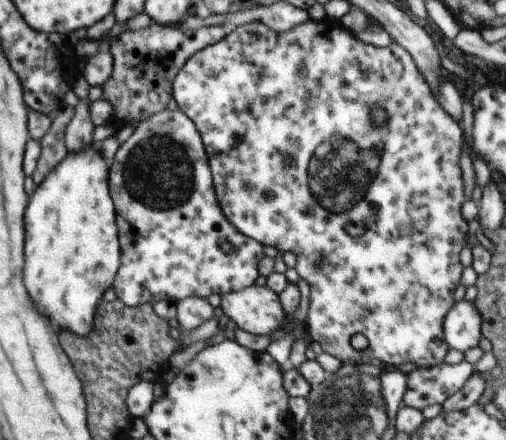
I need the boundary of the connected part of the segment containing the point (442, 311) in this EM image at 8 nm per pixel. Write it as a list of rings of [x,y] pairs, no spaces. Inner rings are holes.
[[[324,17],[320,20],[314,20],[312,18],[308,19],[308,22],[304,22],[304,24],[300,24],[300,26],[296,26],[296,28],[292,28],[292,30],[288,30],[288,32],[274,32],[272,28],[268,28],[266,24],[262,24],[261,22],[243,24],[242,26],[237,26],[233,30],[230,30],[224,37],[222,37],[216,44],[211,44],[198,52],[195,52],[187,61],[186,64],[182,67],[180,72],[177,72],[176,78],[173,80],[172,94],[174,100],[176,100],[178,109],[180,109],[192,122],[196,125],[198,132],[201,134],[202,142],[204,143],[204,148],[206,149],[206,154],[208,155],[208,162],[211,168],[211,174],[213,176],[213,184],[216,192],[216,196],[218,196],[218,204],[220,204],[220,208],[224,213],[224,216],[238,229],[242,234],[246,234],[250,238],[257,240],[263,246],[274,246],[280,252],[290,251],[294,253],[297,258],[297,263],[295,266],[296,272],[299,274],[299,278],[304,278],[306,282],[308,282],[308,286],[310,286],[310,297],[309,297],[309,310],[307,313],[307,318],[304,323],[306,325],[306,330],[308,330],[308,334],[311,336],[314,342],[318,342],[322,347],[322,350],[326,352],[326,354],[330,354],[330,356],[334,356],[334,358],[338,358],[338,360],[342,360],[342,362],[346,361],[369,361],[374,362],[374,364],[384,362],[385,364],[392,364],[392,366],[400,366],[400,364],[404,364],[406,362],[412,362],[414,366],[428,368],[431,366],[438,366],[438,364],[444,363],[444,358],[446,353],[449,350],[449,346],[444,340],[444,319],[446,313],[452,308],[452,305],[455,304],[454,301],[454,290],[460,283],[460,276],[462,276],[462,270],[464,270],[464,263],[462,262],[461,250],[464,248],[464,242],[466,242],[466,238],[468,235],[468,221],[466,221],[462,217],[462,212],[460,209],[462,208],[462,204],[464,204],[466,200],[466,196],[464,196],[464,186],[462,183],[462,175],[460,170],[460,156],[462,152],[462,144],[463,140],[463,130],[459,123],[457,123],[454,118],[452,118],[440,104],[438,104],[438,100],[436,100],[433,92],[431,91],[430,85],[426,82],[426,79],[422,76],[422,73],[419,71],[419,68],[416,66],[412,56],[407,50],[404,50],[402,46],[398,46],[398,44],[392,42],[387,47],[376,47],[372,44],[362,42],[362,40],[358,40],[356,36],[354,36],[353,32],[345,29],[341,24],[340,20],[332,19],[331,17]],[[384,114],[386,114],[386,124],[382,124],[382,128],[376,128],[376,126],[372,126],[372,122],[370,122],[370,116],[372,118],[376,118],[376,124],[380,124],[380,120],[384,120]],[[336,136],[344,136],[346,140],[339,140],[336,142]],[[325,185],[326,195],[318,198],[318,202],[314,200],[314,196],[316,196],[316,188],[320,188],[322,190],[322,186]],[[346,224],[362,224],[364,226],[364,234],[360,234],[360,236],[356,236],[356,238],[352,238],[352,236],[348,236],[348,232],[346,232]],[[354,334],[362,334],[362,336],[366,337],[368,340],[368,346],[366,346],[365,350],[355,350],[350,343],[352,340],[352,336]]]

